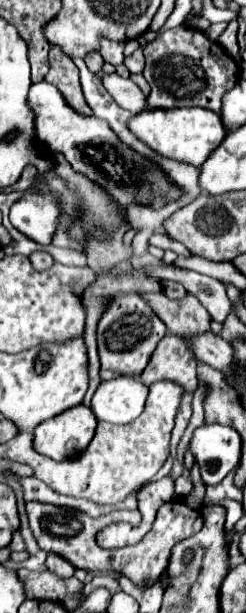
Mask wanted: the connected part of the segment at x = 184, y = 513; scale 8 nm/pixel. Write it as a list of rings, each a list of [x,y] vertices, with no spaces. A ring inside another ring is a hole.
[[[30,501],[30,503],[26,503],[26,513],[28,513],[32,535],[38,541],[38,547],[42,551],[56,553],[56,555],[64,557],[76,569],[86,569],[86,571],[94,571],[94,573],[98,573],[98,571],[120,573],[120,575],[128,577],[140,589],[146,589],[148,581],[154,581],[154,579],[160,577],[160,573],[168,565],[170,549],[178,541],[198,533],[202,523],[204,523],[200,511],[188,509],[182,501],[164,503],[164,507],[158,509],[158,515],[156,515],[156,521],[154,521],[152,529],[148,531],[148,535],[144,535],[144,539],[140,543],[130,545],[130,547],[122,547],[122,549],[104,549],[104,547],[98,545],[96,535],[108,523],[118,521],[118,519],[112,519],[112,515],[116,515],[116,511],[106,515],[106,517],[100,517],[100,519],[90,519],[86,513],[80,513],[80,511],[74,511],[74,509]]]

